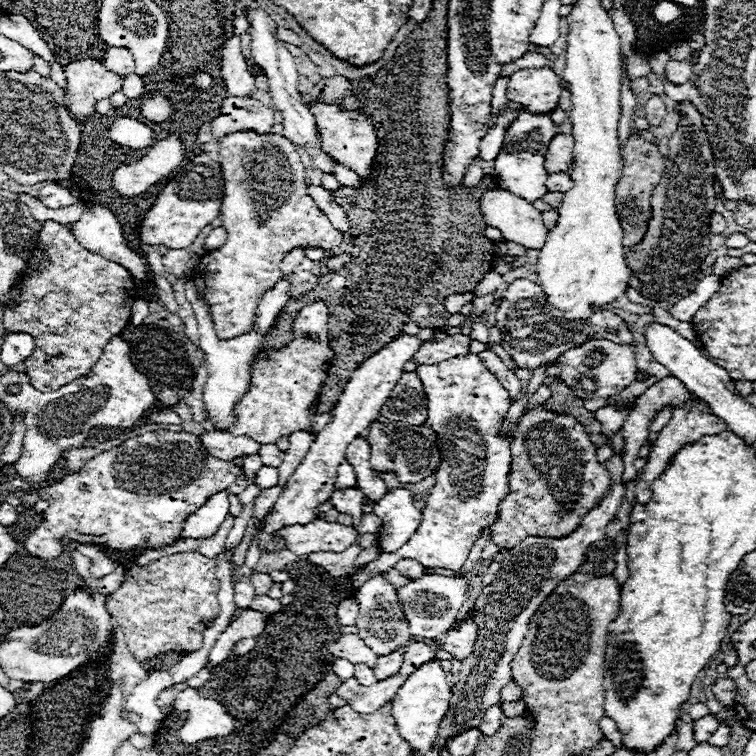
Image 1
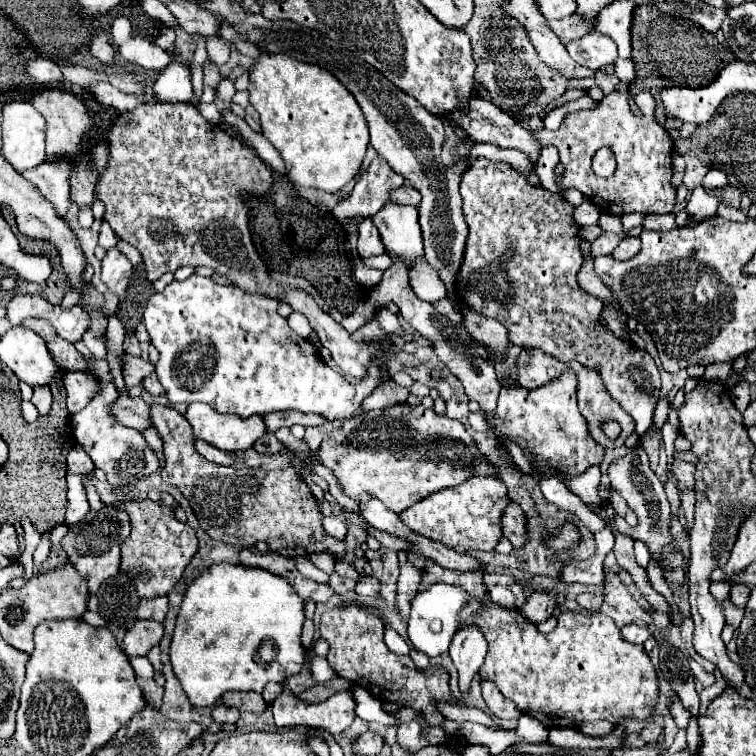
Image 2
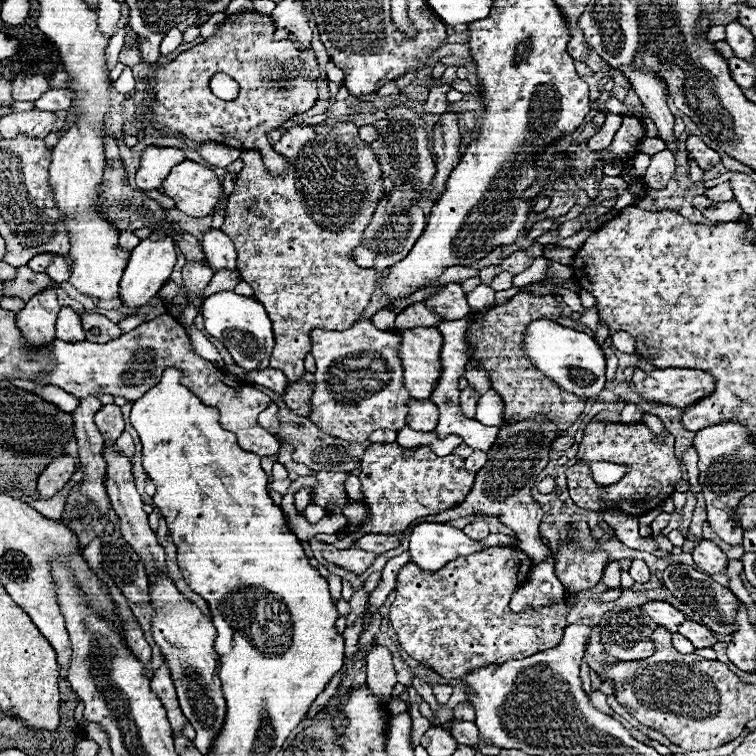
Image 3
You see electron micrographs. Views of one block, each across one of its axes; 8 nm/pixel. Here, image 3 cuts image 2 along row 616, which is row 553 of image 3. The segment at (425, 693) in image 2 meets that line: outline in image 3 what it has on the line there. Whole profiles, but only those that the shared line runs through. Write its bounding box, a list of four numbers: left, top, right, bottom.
[322,544,378,576]

